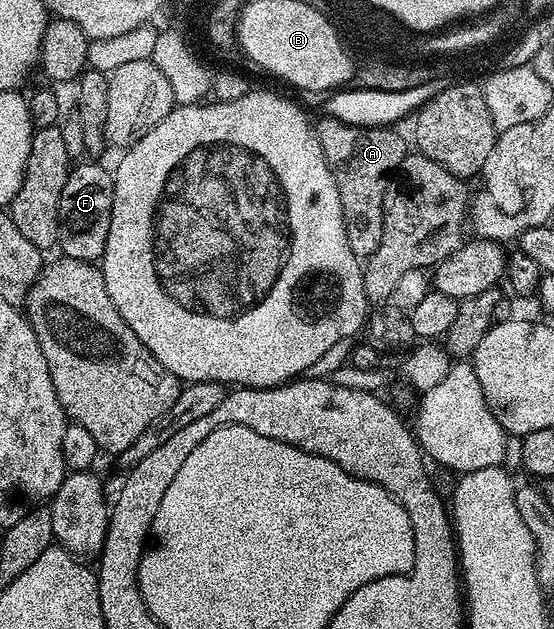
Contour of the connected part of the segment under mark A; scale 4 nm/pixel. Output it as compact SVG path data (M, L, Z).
M328 115L322 116L322 118L321 122L316 122L315 132L319 139L319 147L323 147L327 167L335 179L335 187L339 187L339 203L343 207L343 219L347 227L347 243L351 243L351 251L358 259L367 259L375 251L375 247L379 247L379 243L383 239L385 193L389 189L391 178L403 163L407 152L407 141L393 127L353 126Z

